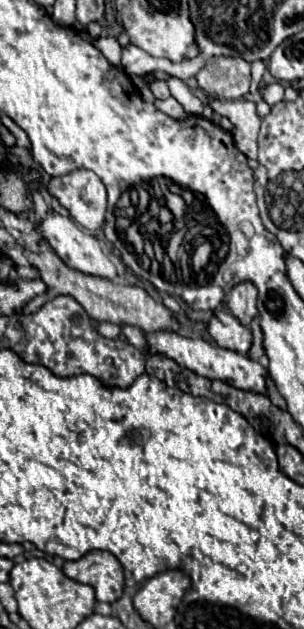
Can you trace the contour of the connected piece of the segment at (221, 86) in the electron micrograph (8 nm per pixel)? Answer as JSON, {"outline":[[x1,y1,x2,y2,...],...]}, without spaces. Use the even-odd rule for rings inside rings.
{"outline":[[212,57,196,81,202,91,216,99,242,99,250,87,250,63,240,57]]}

